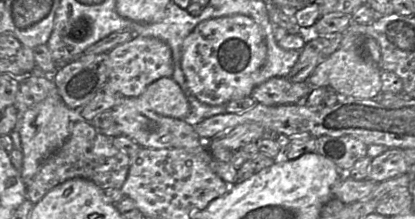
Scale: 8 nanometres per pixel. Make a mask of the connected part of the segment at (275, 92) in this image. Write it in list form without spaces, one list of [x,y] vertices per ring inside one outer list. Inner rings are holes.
[[[271,77],[255,86],[251,96],[265,105],[306,104],[306,98],[313,88],[307,81],[292,82],[286,77]]]

